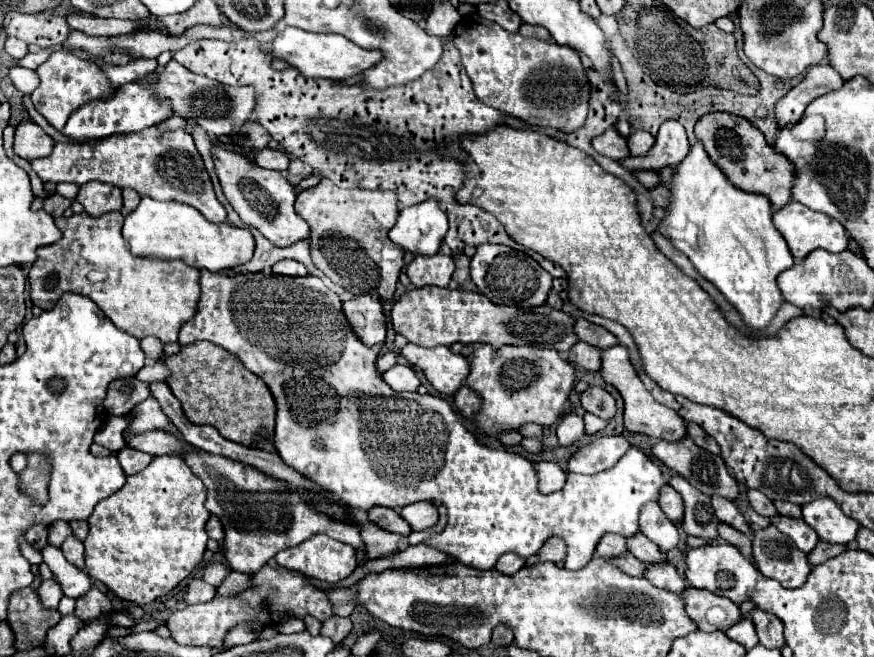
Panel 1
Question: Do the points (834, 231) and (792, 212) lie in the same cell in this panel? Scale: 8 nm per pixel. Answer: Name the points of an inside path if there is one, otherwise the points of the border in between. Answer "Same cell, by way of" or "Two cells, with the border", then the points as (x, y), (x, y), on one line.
Same cell, by way of (792, 213)

